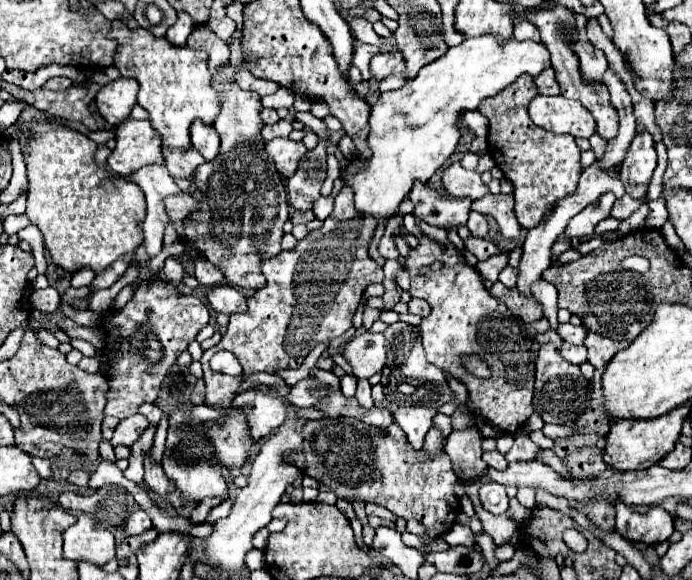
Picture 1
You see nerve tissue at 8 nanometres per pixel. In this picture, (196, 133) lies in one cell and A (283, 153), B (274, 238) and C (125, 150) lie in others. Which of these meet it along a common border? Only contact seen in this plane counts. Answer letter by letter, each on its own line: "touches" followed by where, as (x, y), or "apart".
A: apart
B: touches (219, 145)
C: apart

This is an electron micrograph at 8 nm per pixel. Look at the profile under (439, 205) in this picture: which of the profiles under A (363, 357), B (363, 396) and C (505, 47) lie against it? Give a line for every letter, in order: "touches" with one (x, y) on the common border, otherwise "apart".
A: apart
B: apart
C: touches (412, 186)

